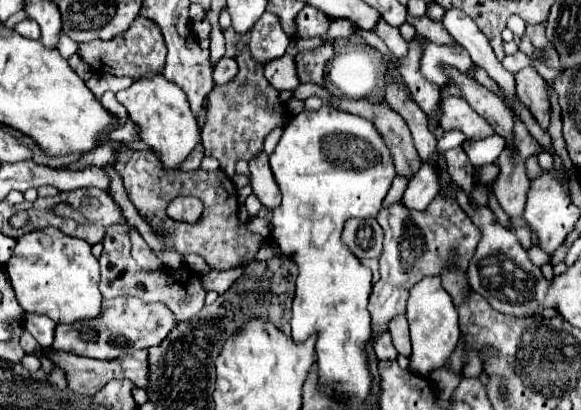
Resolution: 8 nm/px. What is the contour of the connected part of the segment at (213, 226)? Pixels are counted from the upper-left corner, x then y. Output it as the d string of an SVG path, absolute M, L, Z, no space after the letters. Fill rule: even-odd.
M118 150L116 160L118 174L124 180L130 202L136 206L142 218L148 220L158 240L162 240L162 250L176 250L178 254L198 254L214 270L230 270L238 264L248 264L254 260L256 250L266 240L264 236L250 234L238 222L238 192L232 180L222 172L180 172L180 170L162 170L162 162L150 150ZM176 196L196 196L204 204L204 216L196 222L174 222L166 216L166 206Z

